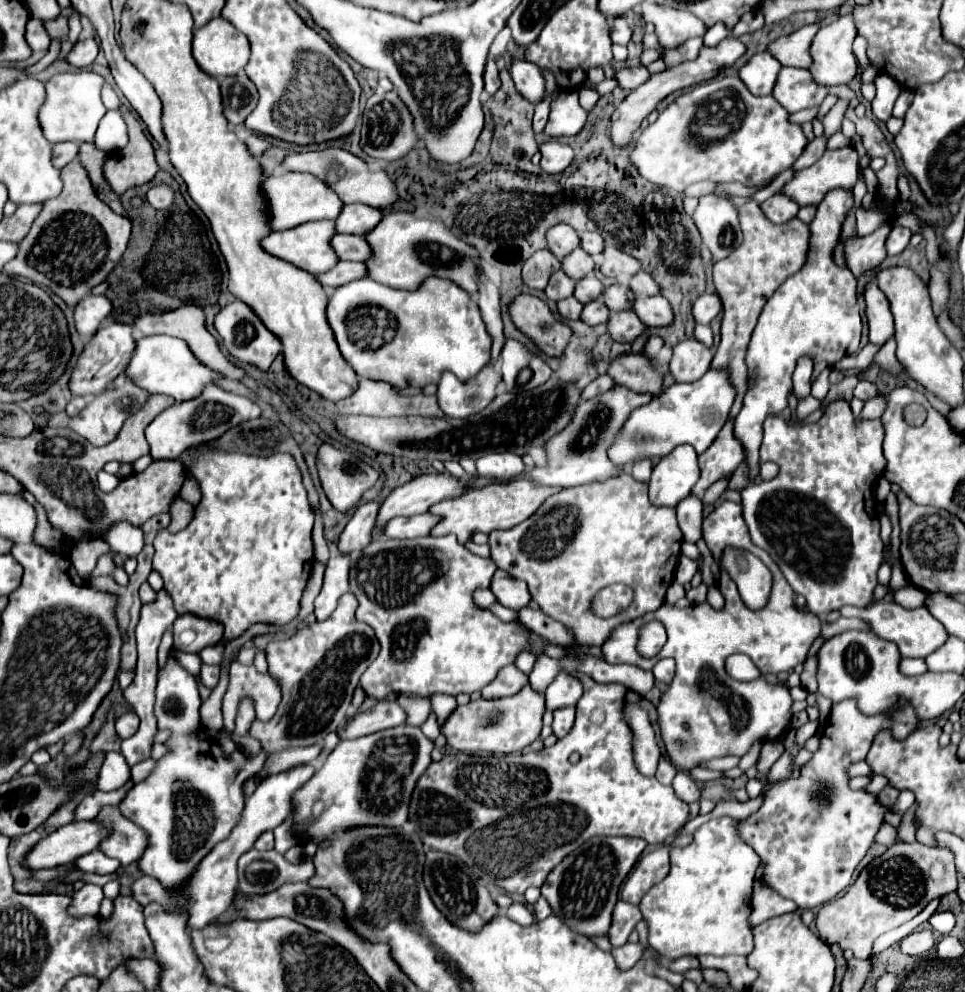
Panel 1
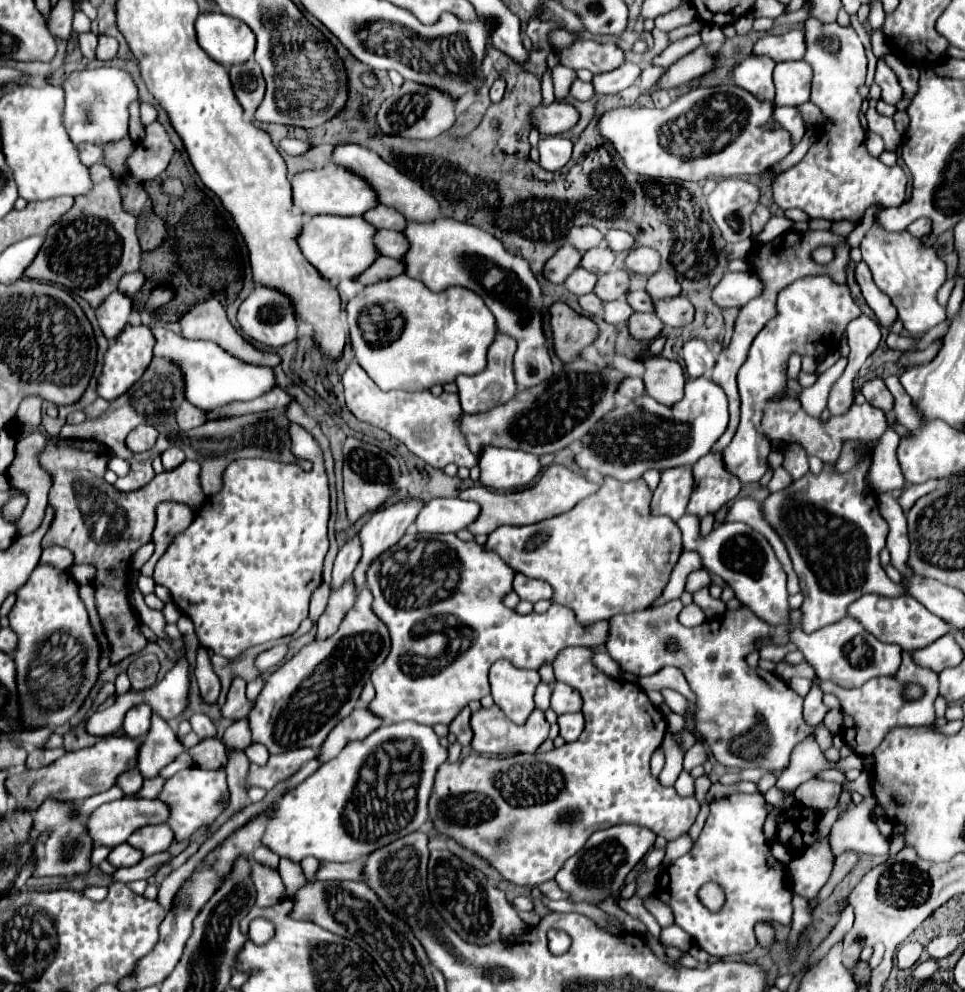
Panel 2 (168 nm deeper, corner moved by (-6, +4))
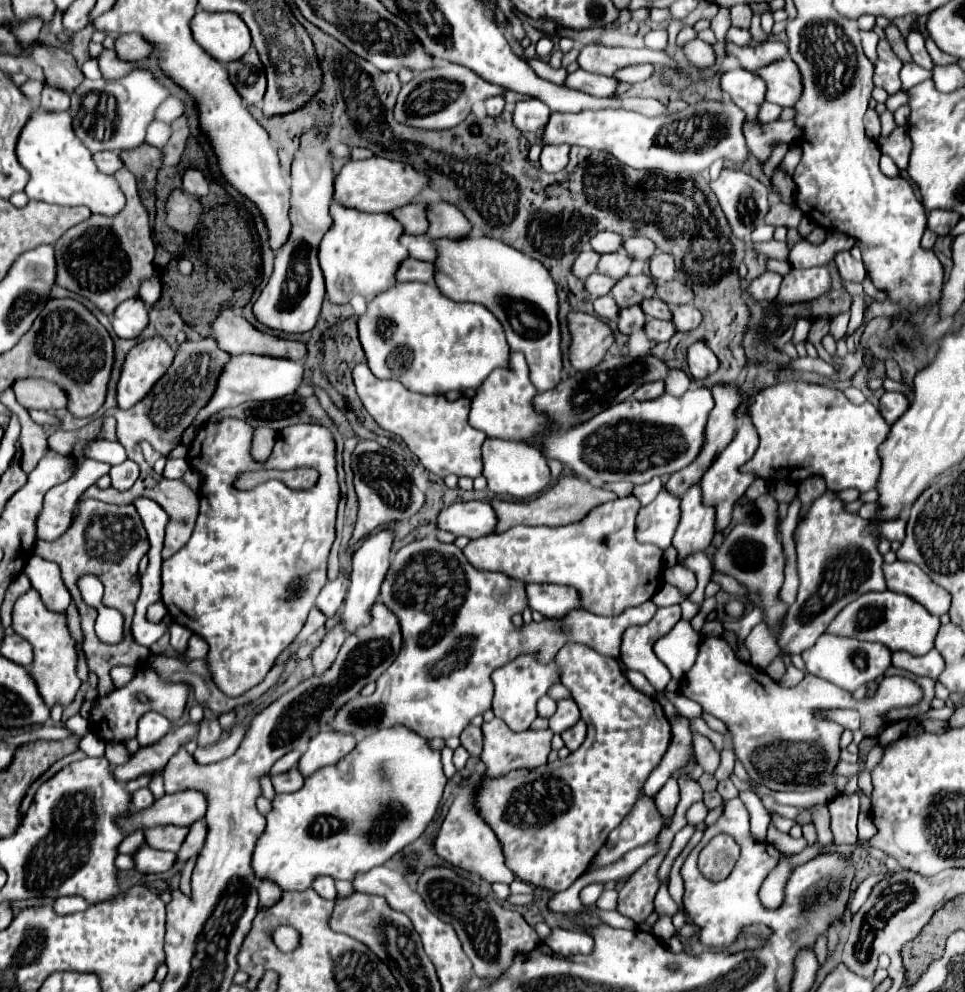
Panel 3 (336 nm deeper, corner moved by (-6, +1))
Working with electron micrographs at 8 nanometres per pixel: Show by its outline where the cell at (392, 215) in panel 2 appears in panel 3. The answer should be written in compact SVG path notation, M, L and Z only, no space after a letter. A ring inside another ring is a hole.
M421 200L411 202L409 206L397 208L389 214L391 214L391 218L397 218L397 222L401 222L405 234L425 234L427 232L425 202L421 202Z

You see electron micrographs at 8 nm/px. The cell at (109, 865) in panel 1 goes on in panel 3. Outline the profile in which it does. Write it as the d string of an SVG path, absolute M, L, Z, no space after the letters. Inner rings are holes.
M141 846L137 852L133 852L133 862L135 862L137 872L155 874L155 872L169 870L175 864L175 854L155 850L155 848L149 848L149 846Z

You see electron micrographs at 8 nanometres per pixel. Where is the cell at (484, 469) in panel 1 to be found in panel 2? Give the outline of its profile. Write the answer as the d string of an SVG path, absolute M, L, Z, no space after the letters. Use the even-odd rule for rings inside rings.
M485 447L479 459L481 483L497 491L525 489L539 475L539 457L521 449Z

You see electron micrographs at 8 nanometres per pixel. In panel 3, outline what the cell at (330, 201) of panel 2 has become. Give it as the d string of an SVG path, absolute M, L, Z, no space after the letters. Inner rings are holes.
M375 156L367 160L349 160L339 170L339 174L335 174L333 202L361 212L389 212L409 204L425 186L427 186L427 178L407 164L399 164Z

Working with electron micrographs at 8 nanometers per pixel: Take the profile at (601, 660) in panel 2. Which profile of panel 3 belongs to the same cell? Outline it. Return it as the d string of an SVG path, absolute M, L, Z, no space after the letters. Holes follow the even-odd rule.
M625 669L624 675L628 679L628 681L639 691L647 694L647 696L653 697L655 696L655 689L649 681L641 674L640 672Z

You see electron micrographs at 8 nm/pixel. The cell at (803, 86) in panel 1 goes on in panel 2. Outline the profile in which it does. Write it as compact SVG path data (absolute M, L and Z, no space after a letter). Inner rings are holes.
M785 61L775 65L775 105L799 107L809 101L813 71L805 61Z

